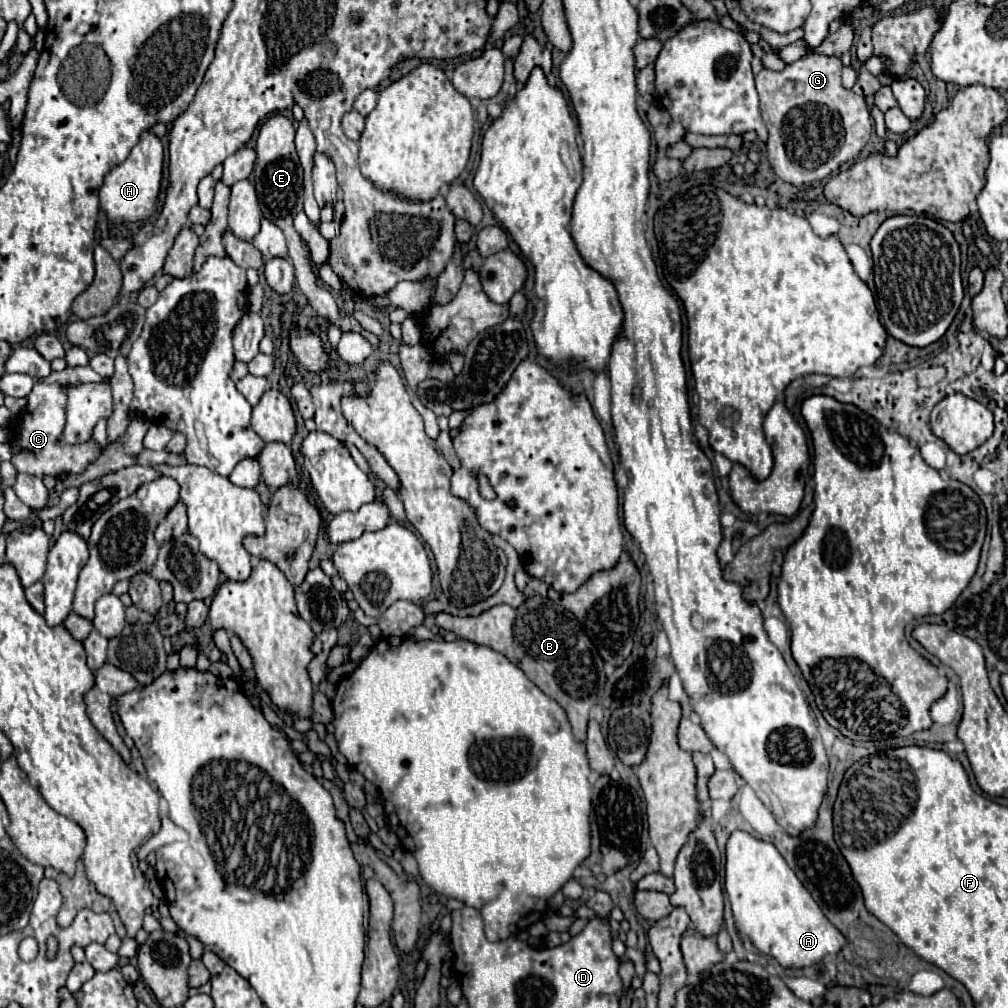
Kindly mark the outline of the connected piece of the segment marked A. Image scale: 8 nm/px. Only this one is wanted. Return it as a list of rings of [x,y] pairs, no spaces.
[[[737,830],[727,842],[725,858],[725,890],[733,908],[735,926],[739,934],[747,936],[759,952],[773,956],[783,968],[799,970],[821,962],[827,954],[837,954],[845,946],[845,936],[825,918],[825,914],[819,910],[819,904],[811,898],[807,888],[799,882],[795,872],[787,866],[783,856],[771,842],[757,840],[751,834]]]

